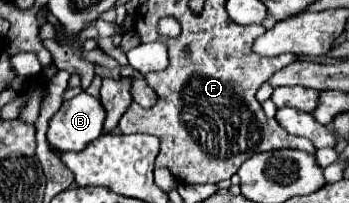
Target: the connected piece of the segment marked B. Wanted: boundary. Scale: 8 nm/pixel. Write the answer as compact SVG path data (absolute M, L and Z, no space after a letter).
M82 92L64 100L60 110L52 116L48 128L48 142L60 152L78 152L102 134L106 108L100 98Z

